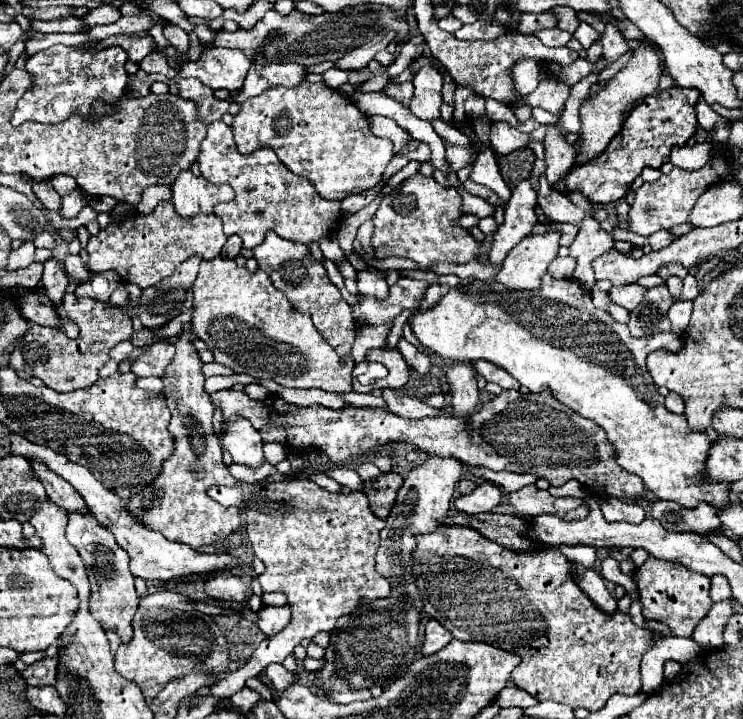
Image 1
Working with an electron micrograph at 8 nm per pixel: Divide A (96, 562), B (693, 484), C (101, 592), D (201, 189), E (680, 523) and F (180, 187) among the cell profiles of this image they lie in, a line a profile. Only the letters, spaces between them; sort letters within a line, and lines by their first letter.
A C
B
D F
E

